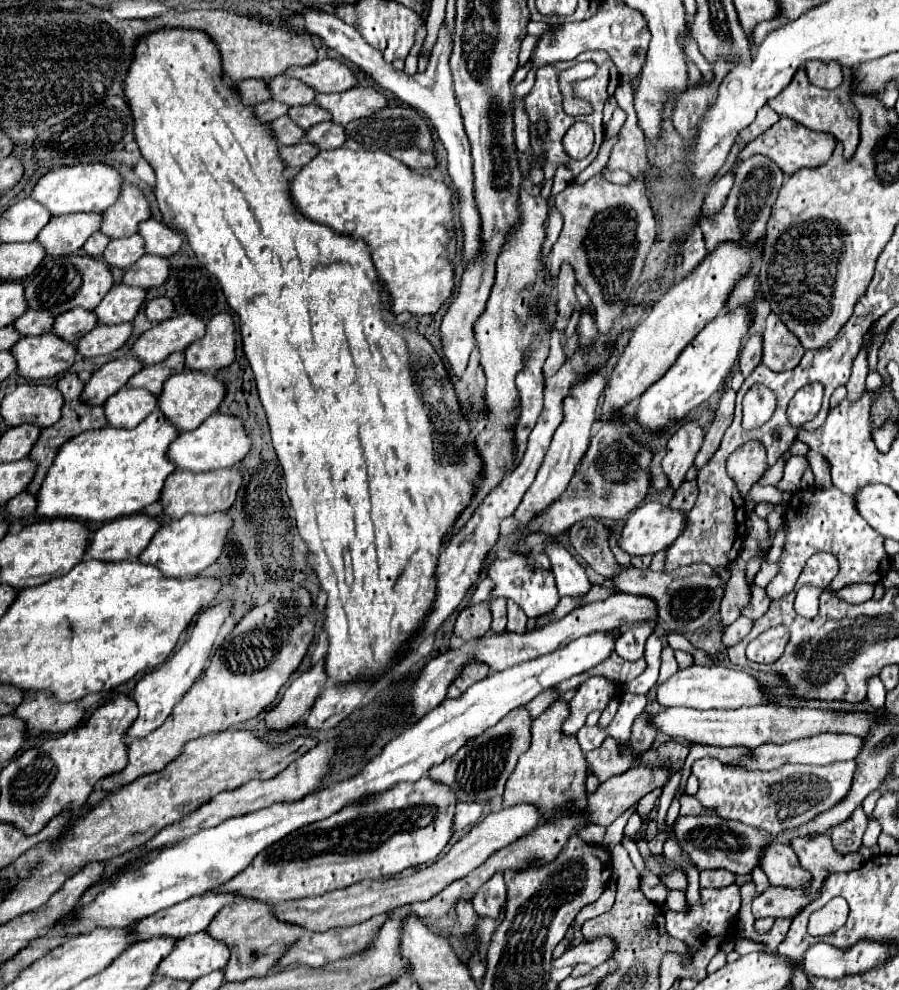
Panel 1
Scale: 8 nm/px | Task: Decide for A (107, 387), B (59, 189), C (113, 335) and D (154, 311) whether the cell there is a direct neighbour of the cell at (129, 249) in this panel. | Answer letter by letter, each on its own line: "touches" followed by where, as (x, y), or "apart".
A: apart
B: apart
C: apart
D: apart

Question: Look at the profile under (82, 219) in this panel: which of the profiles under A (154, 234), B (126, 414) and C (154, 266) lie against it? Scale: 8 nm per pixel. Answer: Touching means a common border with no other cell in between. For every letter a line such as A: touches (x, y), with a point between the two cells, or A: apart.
A: apart
B: apart
C: apart

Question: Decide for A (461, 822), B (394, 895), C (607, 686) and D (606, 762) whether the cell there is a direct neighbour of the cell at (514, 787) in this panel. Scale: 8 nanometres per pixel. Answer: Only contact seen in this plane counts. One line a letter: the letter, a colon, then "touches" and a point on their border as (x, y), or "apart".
A: apart
B: touches (531, 804)
C: touches (565, 720)
D: touches (585, 762)

